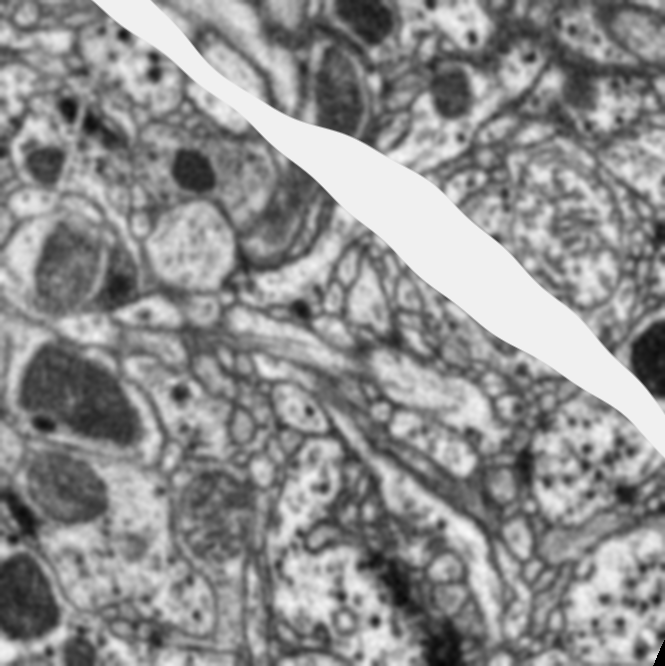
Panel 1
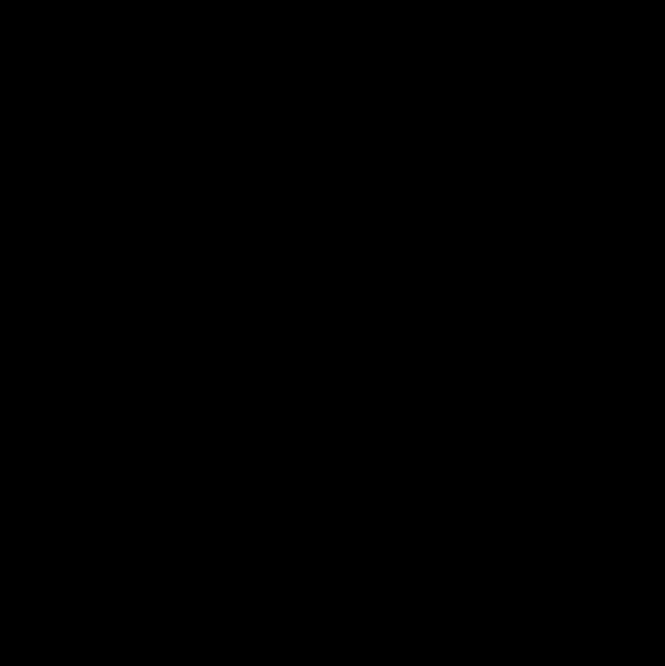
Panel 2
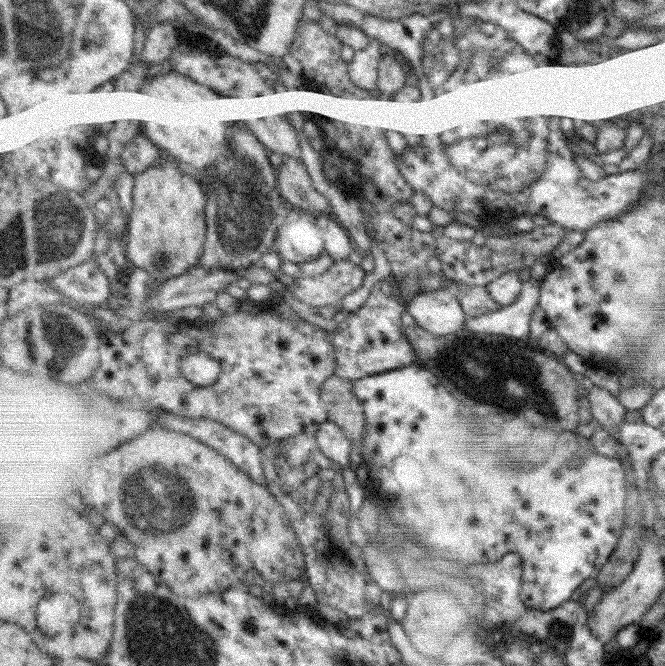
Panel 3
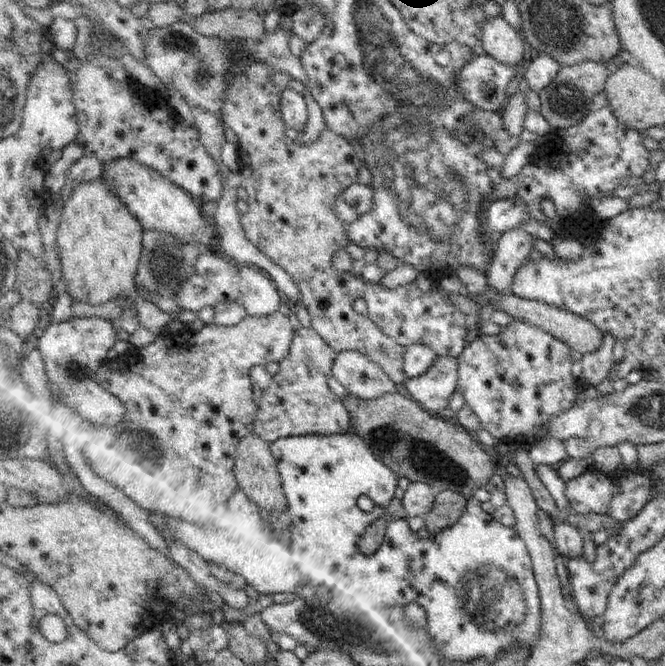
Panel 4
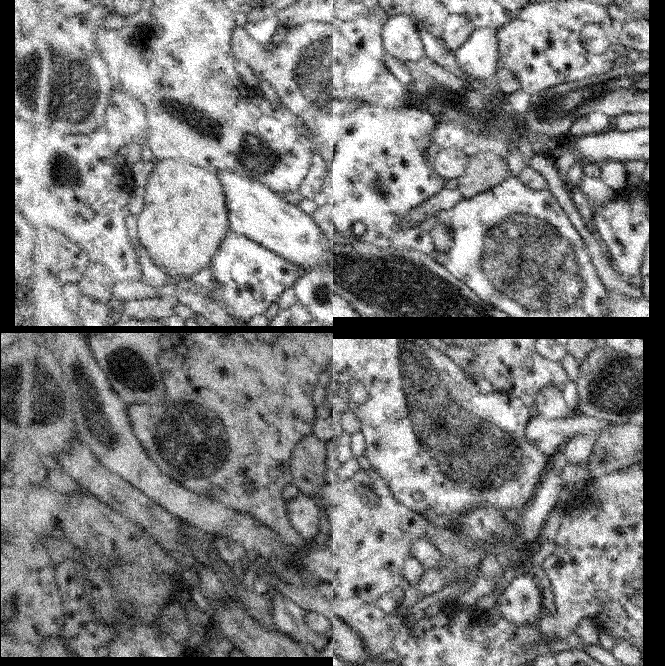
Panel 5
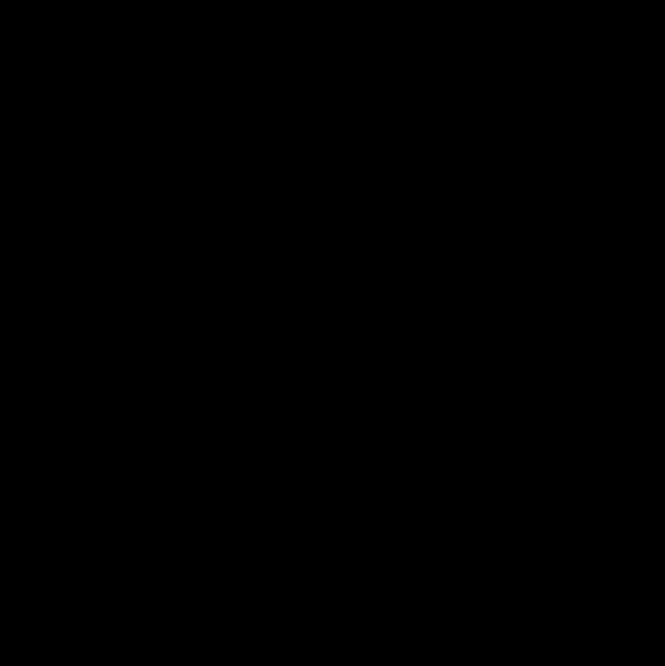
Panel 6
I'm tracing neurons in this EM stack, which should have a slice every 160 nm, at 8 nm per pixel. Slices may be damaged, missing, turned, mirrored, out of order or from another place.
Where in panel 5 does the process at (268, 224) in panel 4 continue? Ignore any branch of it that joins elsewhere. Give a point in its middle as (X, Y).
(349, 539)

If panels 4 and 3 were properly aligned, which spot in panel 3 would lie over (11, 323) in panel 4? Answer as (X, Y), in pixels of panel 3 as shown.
(84, 283)

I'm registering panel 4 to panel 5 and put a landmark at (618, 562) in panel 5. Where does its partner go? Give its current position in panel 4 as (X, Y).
(571, 204)

